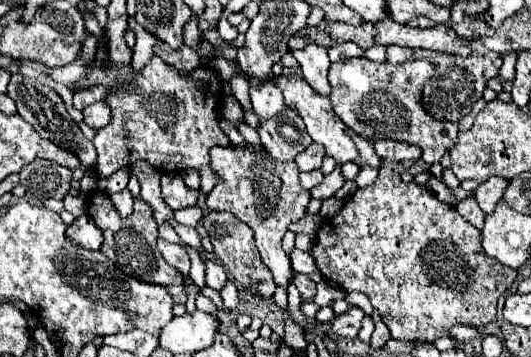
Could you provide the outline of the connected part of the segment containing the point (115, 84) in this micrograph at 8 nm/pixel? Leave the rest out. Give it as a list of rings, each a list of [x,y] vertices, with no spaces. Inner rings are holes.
[[[153,56],[141,72],[135,72],[131,64],[125,68],[113,68],[111,60],[93,60],[87,70],[89,74],[75,84],[75,90],[91,86],[113,88],[105,96],[105,104],[111,108],[113,120],[93,138],[99,152],[99,176],[107,178],[119,168],[131,166],[139,160],[159,172],[193,168],[201,176],[201,192],[209,194],[213,184],[217,184],[209,166],[209,150],[213,146],[229,146],[229,138],[217,122],[217,108],[221,104],[221,82],[217,74],[211,68],[195,68],[191,74],[183,74],[167,66],[159,56]]]

